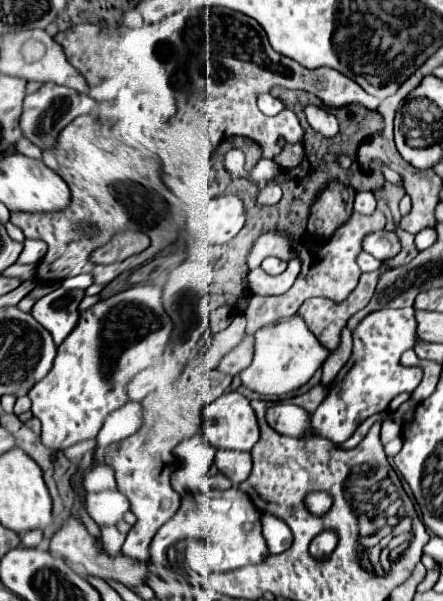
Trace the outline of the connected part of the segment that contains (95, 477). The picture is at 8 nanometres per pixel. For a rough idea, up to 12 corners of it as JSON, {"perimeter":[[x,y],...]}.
{"perimeter":[[97,465],[83,477],[83,489],[115,489],[113,469]]}

